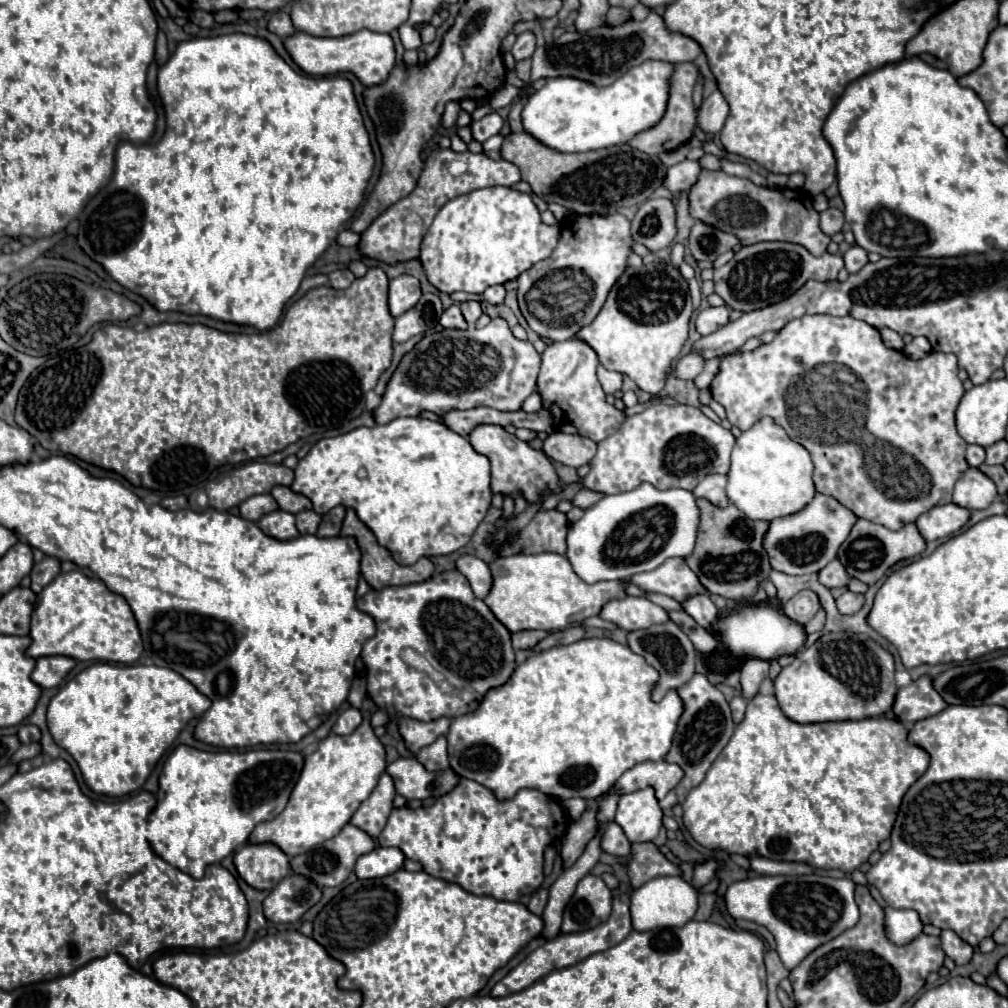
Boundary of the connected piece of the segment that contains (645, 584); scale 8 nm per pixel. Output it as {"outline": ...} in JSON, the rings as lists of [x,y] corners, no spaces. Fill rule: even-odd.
{"outline":[[[684,558],[666,560],[660,568],[654,568],[652,572],[632,576],[630,582],[648,592],[670,596],[678,602],[684,602],[696,594],[708,594],[708,590],[700,584],[698,576],[688,568]]]}

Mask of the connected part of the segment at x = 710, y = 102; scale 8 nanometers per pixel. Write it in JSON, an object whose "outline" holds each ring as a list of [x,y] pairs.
{"outline":[[[714,90],[702,102],[702,108],[698,112],[698,126],[704,132],[718,134],[722,130],[724,122],[726,122],[726,116],[728,116],[728,102],[726,102],[726,98],[722,96],[720,90]]]}

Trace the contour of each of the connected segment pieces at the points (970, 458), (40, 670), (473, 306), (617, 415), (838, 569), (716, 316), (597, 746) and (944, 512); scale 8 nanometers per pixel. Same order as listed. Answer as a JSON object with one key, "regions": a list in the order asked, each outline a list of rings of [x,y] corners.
{"regions":[[[[970,444],[970,446],[966,448],[966,462],[968,462],[970,466],[978,468],[978,466],[984,462],[984,448]]],[[[44,656],[36,660],[36,668],[32,672],[32,680],[42,688],[58,686],[64,676],[74,668],[76,660],[68,656]]],[[[468,300],[468,302],[462,302],[460,308],[462,308],[462,314],[464,314],[464,318],[468,320],[468,324],[474,326],[474,322],[476,322],[476,320],[480,318],[480,314],[482,314],[480,302],[478,302],[478,300]]],[[[570,338],[564,342],[550,344],[542,354],[542,368],[538,374],[538,390],[544,400],[544,408],[550,410],[554,426],[560,432],[580,434],[594,442],[604,440],[620,428],[626,420],[624,412],[606,402],[606,394],[596,378],[598,356],[596,352],[580,338]]],[[[832,560],[826,568],[822,568],[818,572],[818,578],[828,588],[844,588],[850,582],[850,576],[848,576],[846,568],[838,560]]],[[[718,306],[718,308],[706,308],[706,310],[700,310],[698,312],[698,318],[696,318],[696,330],[706,336],[708,332],[714,332],[716,328],[728,324],[728,318],[730,316],[730,310],[726,306]]],[[[584,638],[584,640],[578,640],[574,644],[568,644],[568,646],[556,646],[556,648],[550,648],[550,650],[544,650],[544,652],[536,652],[532,654],[524,664],[520,664],[512,678],[508,680],[508,684],[500,686],[500,688],[492,688],[492,692],[488,692],[488,696],[484,696],[484,700],[480,702],[478,710],[472,712],[472,714],[464,714],[464,716],[458,716],[452,720],[450,724],[450,730],[446,734],[446,740],[448,740],[448,754],[450,754],[450,766],[456,774],[460,774],[462,778],[472,778],[488,788],[492,788],[496,792],[496,796],[500,796],[500,800],[506,800],[506,798],[512,798],[518,790],[522,788],[534,788],[534,790],[540,790],[556,800],[568,800],[568,798],[584,798],[584,800],[592,800],[596,796],[600,796],[602,792],[610,790],[610,786],[628,770],[632,768],[634,764],[638,762],[644,762],[644,760],[662,760],[670,746],[672,746],[672,738],[676,734],[676,726],[678,726],[678,720],[684,712],[684,704],[678,696],[676,690],[668,690],[668,694],[660,700],[660,702],[654,702],[652,700],[652,690],[654,686],[658,684],[658,678],[660,674],[656,672],[656,668],[652,668],[644,656],[640,654],[634,654],[628,646],[624,644],[618,644],[610,638]]],[[[944,504],[924,512],[916,520],[916,526],[926,540],[938,540],[956,534],[968,522],[968,518],[970,510],[960,508],[958,504]]]]}

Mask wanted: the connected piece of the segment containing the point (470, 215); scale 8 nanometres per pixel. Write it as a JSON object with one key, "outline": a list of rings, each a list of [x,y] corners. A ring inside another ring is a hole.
{"outline":[[[504,186],[480,188],[446,202],[438,210],[422,240],[420,262],[438,290],[482,294],[488,286],[514,280],[532,264],[548,258],[558,238],[560,226],[546,226],[528,194]]]}

